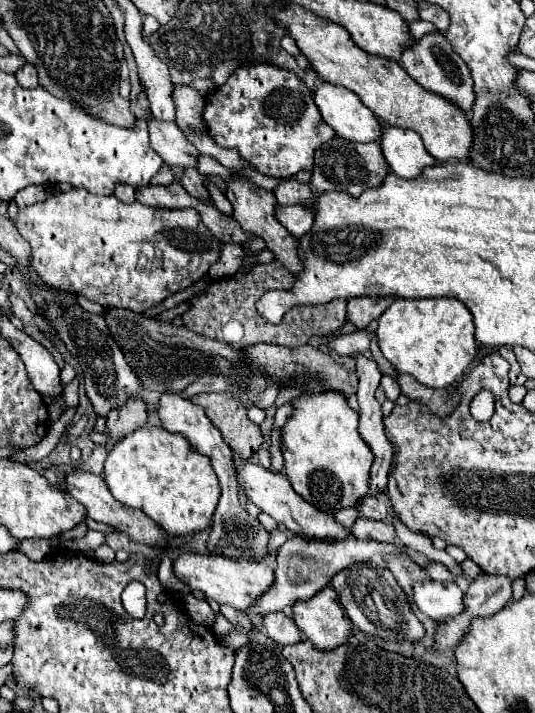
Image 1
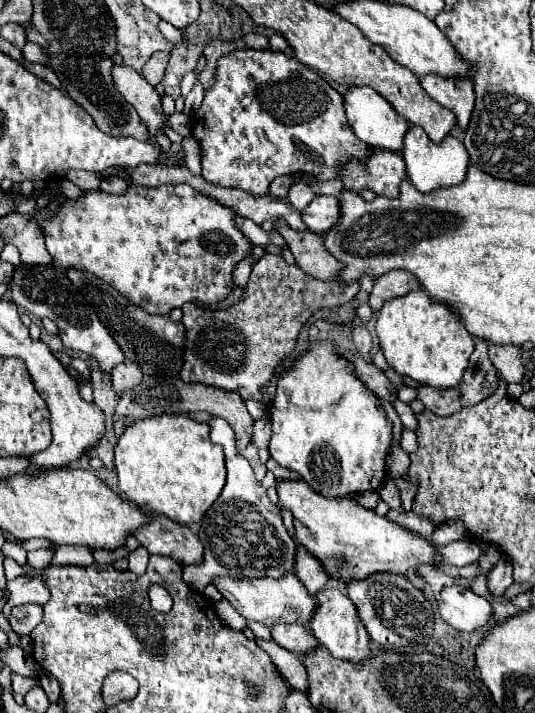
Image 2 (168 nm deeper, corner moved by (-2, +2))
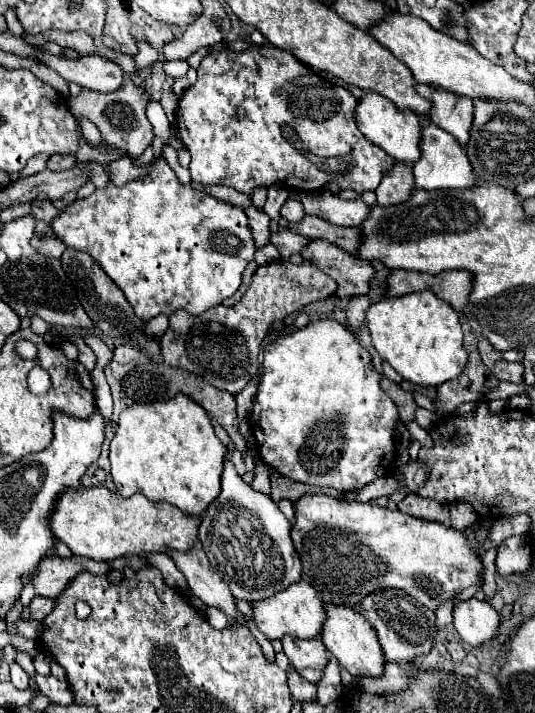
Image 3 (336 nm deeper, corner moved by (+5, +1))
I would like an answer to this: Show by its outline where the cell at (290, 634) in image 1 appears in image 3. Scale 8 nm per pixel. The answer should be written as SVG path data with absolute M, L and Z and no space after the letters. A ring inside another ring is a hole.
M283 638L281 642L283 642L283 652L289 656L293 668L323 670L329 662L329 654L321 638L313 638L313 640Z

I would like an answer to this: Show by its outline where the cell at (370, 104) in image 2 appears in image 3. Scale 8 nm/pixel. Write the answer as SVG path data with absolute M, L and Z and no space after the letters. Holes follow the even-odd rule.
M367 92L357 106L357 126L369 138L369 142L381 146L397 162L413 164L421 156L421 124L419 116L411 110L397 110L389 98L383 98L377 92Z

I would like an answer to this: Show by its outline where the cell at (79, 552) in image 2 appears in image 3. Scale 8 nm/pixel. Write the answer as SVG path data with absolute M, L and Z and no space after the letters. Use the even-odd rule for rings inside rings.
M79 556L45 558L39 564L39 576L33 578L33 588L37 594L49 596L49 598L59 596L67 588L67 582L77 578L81 572L103 576L103 574L109 574L111 568L107 562L91 562L89 558L79 558Z

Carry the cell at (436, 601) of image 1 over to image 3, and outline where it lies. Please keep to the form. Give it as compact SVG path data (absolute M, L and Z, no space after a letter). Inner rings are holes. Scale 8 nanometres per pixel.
M465 600L453 610L453 624L461 638L471 646L481 646L497 638L501 616L485 600Z

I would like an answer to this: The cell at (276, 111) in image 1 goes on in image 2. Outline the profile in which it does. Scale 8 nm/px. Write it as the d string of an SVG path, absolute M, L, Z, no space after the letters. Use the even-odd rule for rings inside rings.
M266 49L266 51L234 51L226 57L220 57L218 61L218 69L216 69L216 83L210 91L206 91L204 95L204 101L198 109L194 109L194 115L192 115L192 135L194 139L198 141L200 149L202 149L202 177L212 183L212 185L218 185L218 187L236 187L236 189L244 189L244 191L250 191L254 195L266 195L268 193L268 185L274 177L278 175L294 175L294 173L312 173L318 181L326 181L326 179L334 179L338 175L338 167L342 163L346 163L348 159L352 157L360 157L360 159L366 159L368 157L368 151L370 147L362 141L358 141L354 137L354 131L350 129L348 121L346 121L346 115L342 113L342 95L332 89L316 71L312 71L310 67L302 65L298 59L292 59L280 51L272 51L272 49Z

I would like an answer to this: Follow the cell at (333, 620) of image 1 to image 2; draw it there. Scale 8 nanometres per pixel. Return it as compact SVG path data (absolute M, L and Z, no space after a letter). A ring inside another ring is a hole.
M322 589L316 595L316 601L318 603L316 603L316 609L314 609L314 615L312 615L308 627L314 633L314 637L318 639L318 643L324 645L336 659L360 661L362 657L366 657L366 653L370 653L370 647L368 647L370 639L368 639L366 627L358 621L354 603L350 603L348 597L338 589Z

